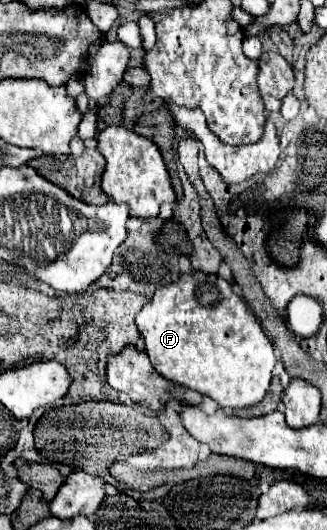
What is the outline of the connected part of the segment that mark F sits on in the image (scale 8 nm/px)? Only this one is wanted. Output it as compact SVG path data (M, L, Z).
M202 271L182 275L178 283L164 285L154 293L152 301L136 315L136 325L146 341L148 357L162 377L208 395L220 407L242 409L264 399L272 379L272 367L276 363L274 347L246 301L234 293L232 285L224 277Z

